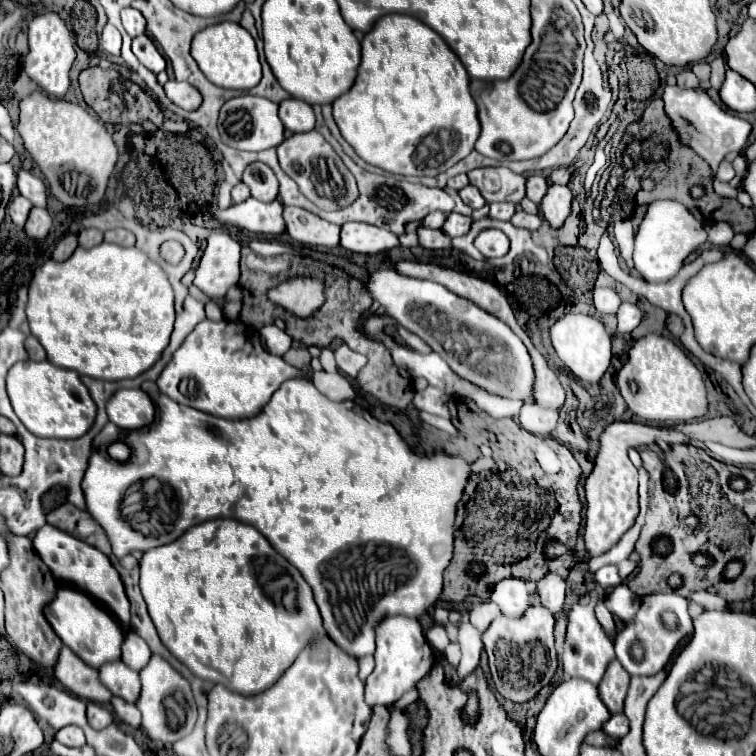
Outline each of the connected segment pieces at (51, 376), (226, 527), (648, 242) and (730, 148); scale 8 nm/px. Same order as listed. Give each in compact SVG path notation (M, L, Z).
M23 360L13 364L7 374L7 394L23 426L41 438L79 438L91 428L97 412L95 402L79 376L67 368L57 368L49 360Z
M233 518L207 520L175 542L147 550L139 568L141 592L161 642L197 678L223 684L231 692L253 696L271 688L315 636L325 636L313 592L299 570L259 530Z
M657 200L649 204L649 210L635 236L635 270L649 282L667 282L679 272L683 260L705 240L707 232L703 230L703 224L683 204L673 200Z
M665 86L663 90L665 114L671 120L679 142L701 156L713 170L725 158L727 152L741 152L751 134L751 124L735 114L721 110L703 90L681 90L677 86Z

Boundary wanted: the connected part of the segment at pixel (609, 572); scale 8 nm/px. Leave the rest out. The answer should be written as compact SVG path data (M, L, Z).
M603 566L601 570L597 570L595 580L597 580L597 584L599 584L603 590L615 588L617 584L621 584L621 578L619 578L619 572L617 572L615 566Z

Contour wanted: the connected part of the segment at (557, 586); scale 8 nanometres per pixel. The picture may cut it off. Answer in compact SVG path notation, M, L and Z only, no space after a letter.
M547 572L539 582L537 582L537 594L541 598L541 604L549 608L551 612L561 612L563 600L565 600L565 580L559 574Z

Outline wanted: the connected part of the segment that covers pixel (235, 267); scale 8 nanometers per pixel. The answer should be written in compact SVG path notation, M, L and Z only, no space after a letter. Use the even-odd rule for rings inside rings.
M215 230L209 238L207 238L207 248L199 260L199 266L195 270L195 280L193 284L211 300L215 298L223 298L225 292L239 280L239 252L241 246L225 232L225 230Z

